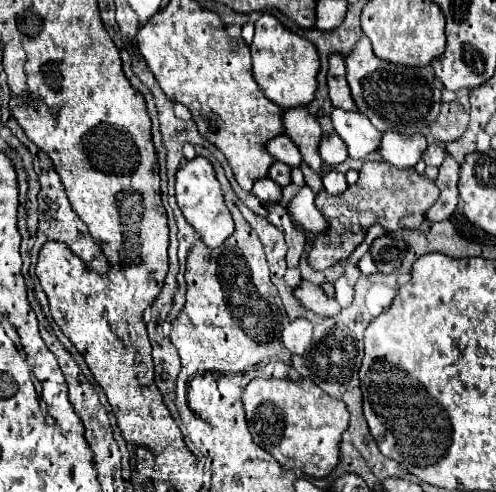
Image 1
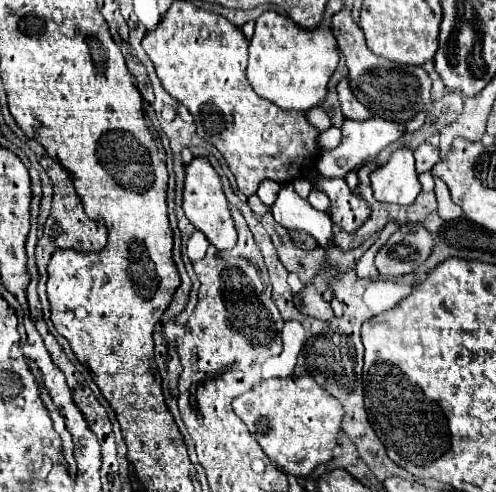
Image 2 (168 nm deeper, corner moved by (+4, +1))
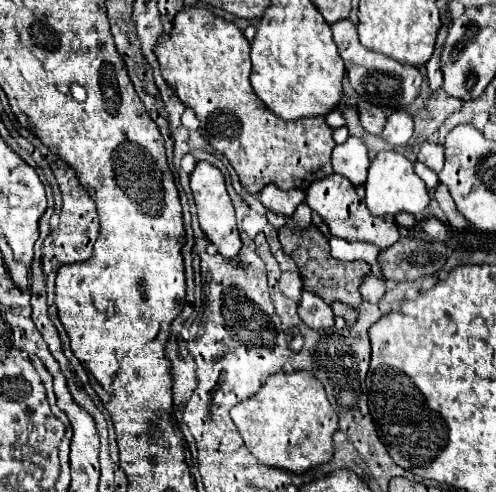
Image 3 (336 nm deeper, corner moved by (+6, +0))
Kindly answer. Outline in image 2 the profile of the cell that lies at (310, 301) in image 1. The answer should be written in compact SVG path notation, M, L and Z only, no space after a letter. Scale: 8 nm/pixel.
M306 285L298 295L294 295L294 305L298 307L300 313L310 315L314 319L330 321L334 317L330 303L322 299L322 295L314 289L314 285Z

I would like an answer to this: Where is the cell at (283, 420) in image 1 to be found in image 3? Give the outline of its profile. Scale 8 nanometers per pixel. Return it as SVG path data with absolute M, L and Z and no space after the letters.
M308 372L272 374L258 394L230 410L248 450L262 462L294 474L332 458L332 434L338 430L338 416L332 410L324 386Z

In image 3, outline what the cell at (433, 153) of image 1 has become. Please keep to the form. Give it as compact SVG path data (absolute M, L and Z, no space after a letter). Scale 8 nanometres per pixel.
M424 142L420 146L420 152L418 152L418 162L426 164L430 170L434 172L440 172L442 164L444 164L444 152L442 152L442 146L440 144L434 144L434 142Z

